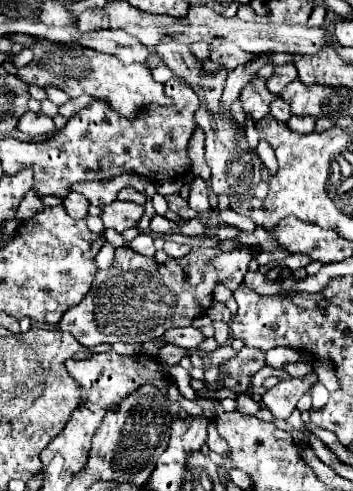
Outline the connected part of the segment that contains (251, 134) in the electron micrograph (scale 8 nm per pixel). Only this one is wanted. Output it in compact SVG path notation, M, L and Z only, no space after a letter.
M246 115L245 122L247 124L247 130L246 130L246 137L249 144L249 148L256 152L256 147L259 142L259 134L257 132L257 128L255 124L253 124L251 117L249 115Z

